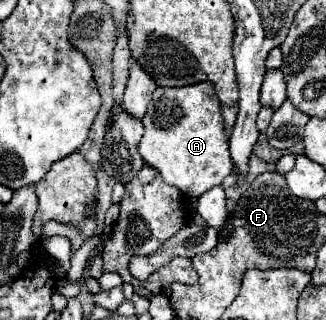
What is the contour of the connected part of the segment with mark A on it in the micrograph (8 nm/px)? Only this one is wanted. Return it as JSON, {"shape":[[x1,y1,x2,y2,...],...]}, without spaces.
{"shape":[[199,82,183,88,157,88,153,92,153,100,143,116,145,134,139,144,139,152,143,160,157,168,163,180,171,186,177,186,185,196,199,198,213,186,219,186,231,174,231,156,229,156,229,136,225,134,225,122,221,114,221,102,215,96,215,88,209,82]]}

